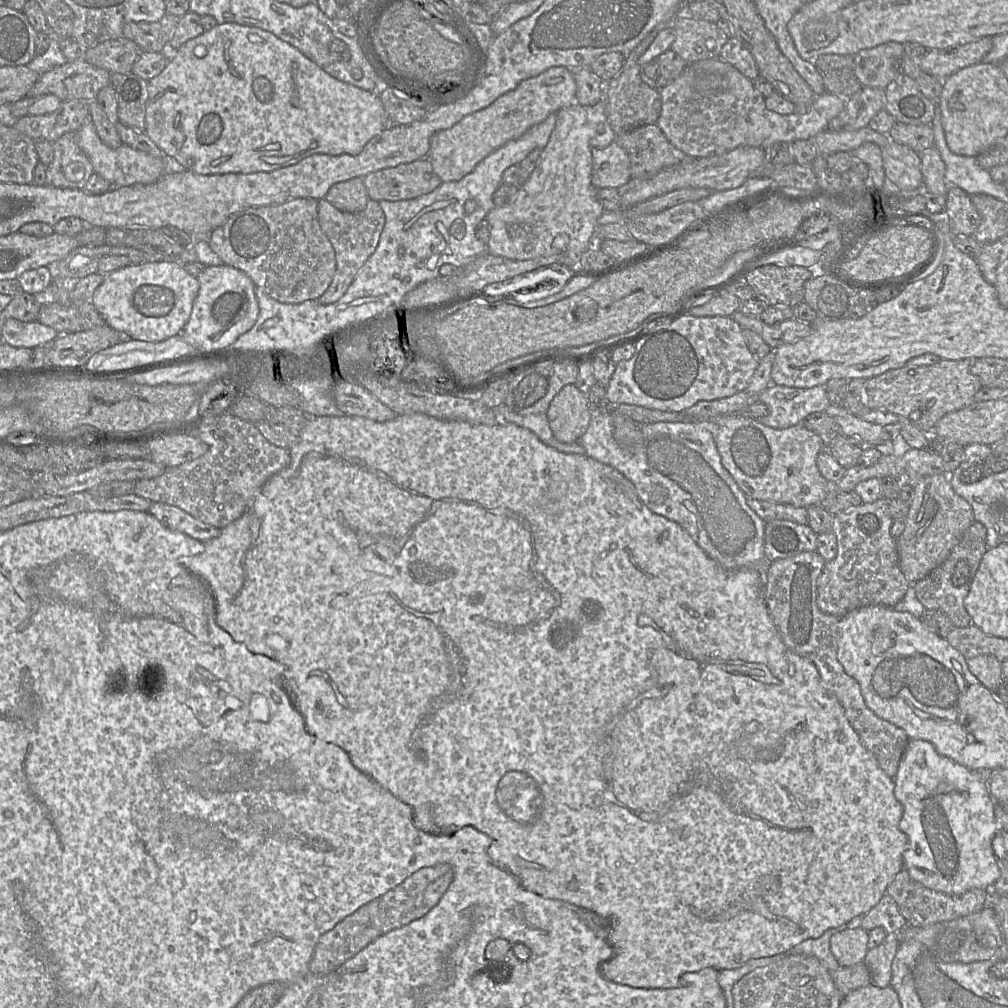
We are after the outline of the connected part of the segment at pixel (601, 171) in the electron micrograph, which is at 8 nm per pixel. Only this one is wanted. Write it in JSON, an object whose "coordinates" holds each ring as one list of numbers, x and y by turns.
{"coordinates":[[615,141,593,152,592,184,597,188,619,188,631,179,630,160]]}

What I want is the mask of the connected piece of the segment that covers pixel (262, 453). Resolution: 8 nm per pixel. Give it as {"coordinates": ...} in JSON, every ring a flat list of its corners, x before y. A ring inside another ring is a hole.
{"coordinates":[[229,412,203,417,194,435,208,445,208,451,203,456,178,466,167,467,158,477,136,481,133,494,152,502,176,506,197,520,223,529,239,519,252,506,264,484,290,464,288,449,271,444,255,424,241,420]]}

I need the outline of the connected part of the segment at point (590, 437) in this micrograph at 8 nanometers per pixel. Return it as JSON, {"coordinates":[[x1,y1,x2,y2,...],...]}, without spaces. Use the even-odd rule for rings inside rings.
{"coordinates":[[590,402,591,421,585,434,577,441,586,450,588,456,593,459,610,465,620,471,626,478,628,478,636,488,637,494,642,501,652,512,662,515,678,523,683,527,692,539,705,551,705,553,715,560,719,565,727,570,740,569,755,569,762,575,766,572,769,564,764,551,764,537,765,537,765,521,762,520,747,504,745,493,739,488,731,474,724,468,721,462,721,456,717,449,714,437,717,434,717,425,711,421,688,421,688,422,656,422,648,424,640,424,642,431,642,438,632,448,621,447,614,438,614,417,612,415,611,407,602,407]]}

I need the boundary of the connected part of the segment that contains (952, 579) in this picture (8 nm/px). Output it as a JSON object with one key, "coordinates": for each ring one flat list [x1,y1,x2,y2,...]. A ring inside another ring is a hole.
{"coordinates":[[974,521,945,561,926,577,913,584,916,596,925,609,944,612,954,627,965,628,973,625,972,619,964,607,964,599,970,591,981,559,987,550,986,528,980,522]]}

